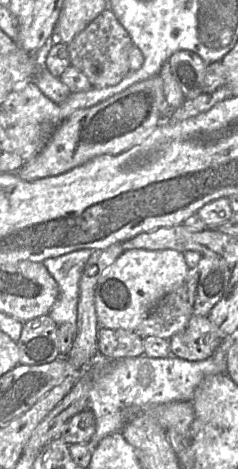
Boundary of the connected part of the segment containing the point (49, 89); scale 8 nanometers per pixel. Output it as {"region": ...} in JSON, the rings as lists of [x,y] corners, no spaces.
{"region":[[[48,38],[37,52],[37,55],[35,55],[36,66],[33,81],[47,98],[56,104],[60,104],[65,101],[72,92],[59,78],[53,76],[46,68],[45,60],[52,45],[52,40]]]}

